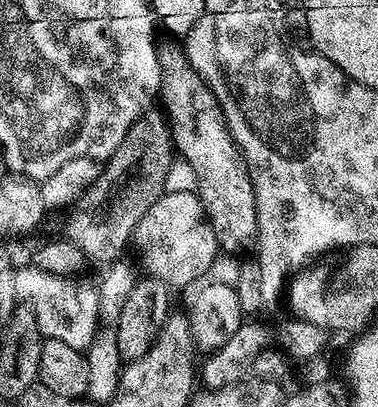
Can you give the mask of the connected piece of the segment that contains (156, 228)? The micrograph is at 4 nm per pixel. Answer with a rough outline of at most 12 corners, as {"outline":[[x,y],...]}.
{"outline":[[161,193],[134,234],[170,287],[207,278],[216,236],[195,193]]}

